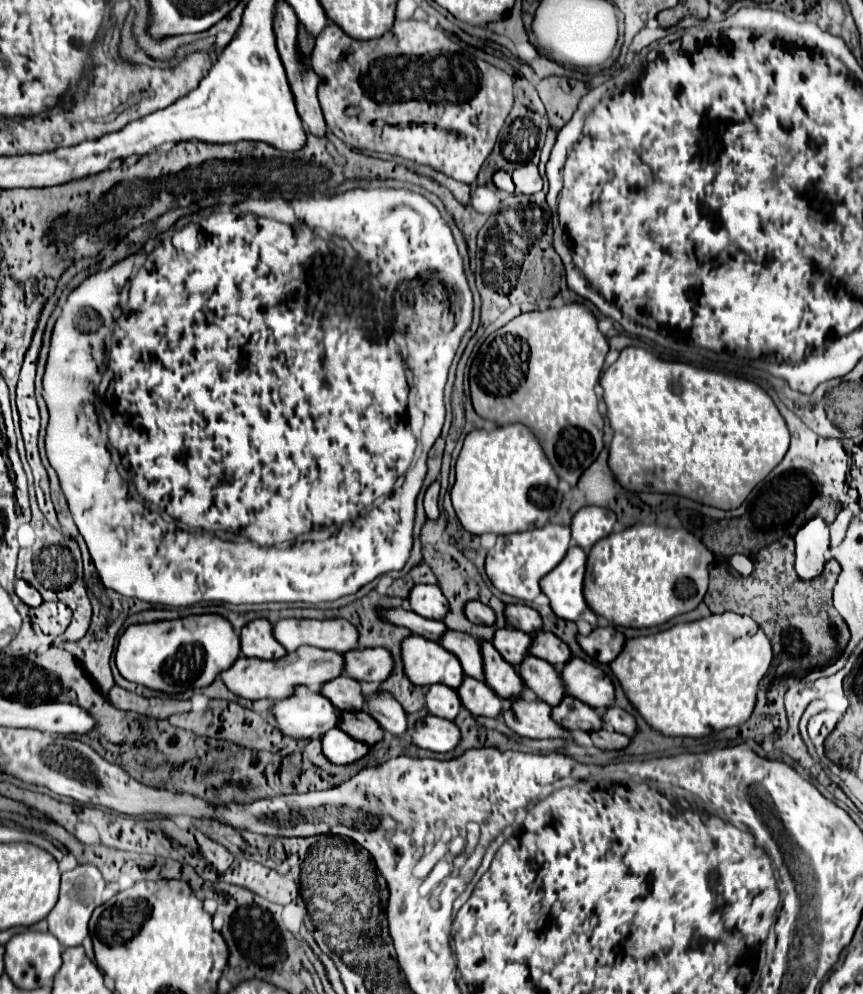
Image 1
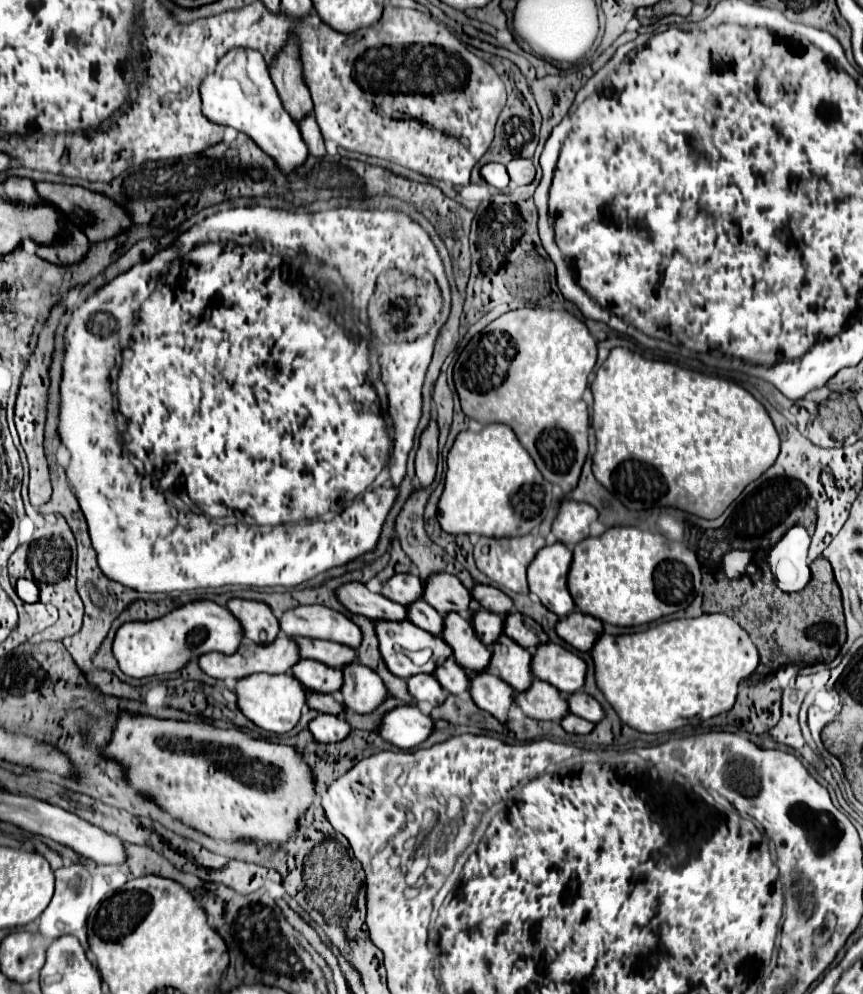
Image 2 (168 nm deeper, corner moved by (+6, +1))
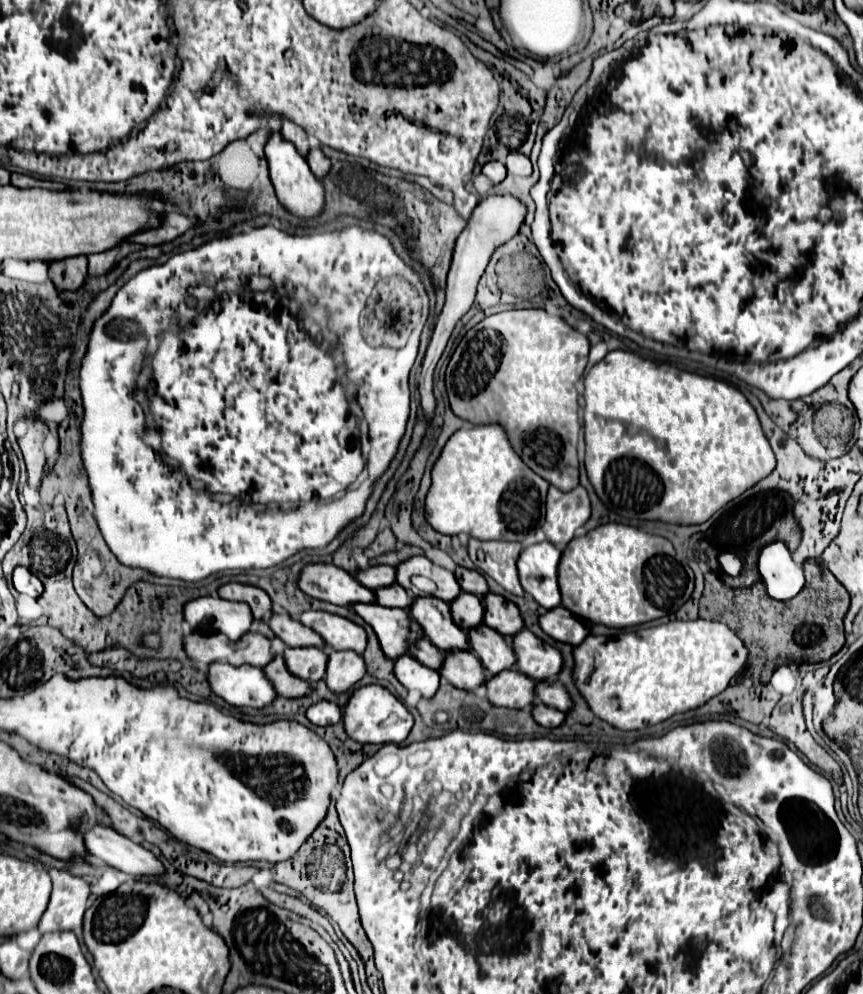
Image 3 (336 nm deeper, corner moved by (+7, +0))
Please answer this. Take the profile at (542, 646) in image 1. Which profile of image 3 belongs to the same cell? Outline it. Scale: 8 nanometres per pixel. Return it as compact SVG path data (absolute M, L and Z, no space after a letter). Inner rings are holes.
M489 594L485 600L487 600L485 602L485 624L489 628L497 630L499 634L503 634L507 638L511 638L523 630L521 612L513 602L509 602L497 594Z

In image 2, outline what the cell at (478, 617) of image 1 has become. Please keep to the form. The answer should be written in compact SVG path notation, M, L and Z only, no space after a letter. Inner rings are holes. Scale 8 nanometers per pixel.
M444 571L440 575L432 575L430 579L424 581L424 591L422 599L430 603L440 615L444 611L456 611L460 615L468 615L468 603L470 603L470 593L466 587L462 587L460 579L454 575L446 575Z

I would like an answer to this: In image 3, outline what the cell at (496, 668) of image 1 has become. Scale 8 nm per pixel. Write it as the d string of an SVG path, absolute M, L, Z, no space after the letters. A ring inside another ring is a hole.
M425 598L425 600L413 600L413 612L411 616L429 632L429 640L443 652L455 652L455 650L471 650L469 638L457 624L453 622L451 608L443 600L437 598Z

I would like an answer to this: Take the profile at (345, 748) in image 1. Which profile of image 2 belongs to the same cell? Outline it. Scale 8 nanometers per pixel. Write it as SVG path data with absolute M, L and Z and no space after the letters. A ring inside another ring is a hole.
M318 713L308 727L314 739L320 743L336 743L336 741L342 741L350 733L350 725L340 715Z

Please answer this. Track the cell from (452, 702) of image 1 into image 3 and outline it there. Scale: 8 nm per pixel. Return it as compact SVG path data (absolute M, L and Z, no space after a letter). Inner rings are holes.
M401 656L395 664L395 676L407 690L421 692L423 698L431 700L439 688L439 672L425 668L421 662L413 660L413 656Z

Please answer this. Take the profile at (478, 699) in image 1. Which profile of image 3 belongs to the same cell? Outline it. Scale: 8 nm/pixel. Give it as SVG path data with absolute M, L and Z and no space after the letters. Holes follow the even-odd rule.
M421 640L421 644L413 644L413 652L409 652L415 660L419 660L423 666L431 668L431 670L441 670L443 666L443 658L445 654L435 646L431 644L429 640Z

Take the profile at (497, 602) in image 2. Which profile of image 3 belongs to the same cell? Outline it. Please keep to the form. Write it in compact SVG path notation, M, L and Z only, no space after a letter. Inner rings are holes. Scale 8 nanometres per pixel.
M457 568L455 570L455 578L461 586L463 592L469 592L469 594L475 594L479 598L485 598L489 594L489 586L483 578L483 574L479 574L477 570L467 570L467 568Z

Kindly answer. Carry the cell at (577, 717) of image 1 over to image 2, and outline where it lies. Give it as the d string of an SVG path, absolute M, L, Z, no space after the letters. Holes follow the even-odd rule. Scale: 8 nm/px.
M538 679L534 681L534 685L530 685L530 691L516 693L514 703L524 711L526 717L532 719L560 721L568 713L566 697L550 687L550 683Z

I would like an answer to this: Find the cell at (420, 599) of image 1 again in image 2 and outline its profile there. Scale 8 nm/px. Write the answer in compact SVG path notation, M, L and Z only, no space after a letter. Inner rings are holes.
M396 573L382 583L382 595L400 605L410 605L422 597L422 581L412 573Z

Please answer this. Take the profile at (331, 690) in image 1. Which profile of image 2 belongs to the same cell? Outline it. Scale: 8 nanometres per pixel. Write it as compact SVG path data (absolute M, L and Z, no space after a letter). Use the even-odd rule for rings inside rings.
M300 659L294 665L294 677L312 691L334 693L342 687L342 671L334 667L326 667L314 659Z

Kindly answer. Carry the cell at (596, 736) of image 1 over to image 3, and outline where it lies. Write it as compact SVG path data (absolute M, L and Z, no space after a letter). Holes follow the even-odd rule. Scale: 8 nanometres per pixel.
M535 704L533 706L533 718L547 728L559 728L565 722L565 714L557 712L557 708L549 708L545 704Z

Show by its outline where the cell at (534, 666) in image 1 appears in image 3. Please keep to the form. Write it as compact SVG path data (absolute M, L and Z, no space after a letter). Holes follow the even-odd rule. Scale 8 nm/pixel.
M485 624L469 632L469 642L473 644L473 652L479 656L489 676L497 676L503 670L511 670L517 662L513 646L505 640L505 636Z

